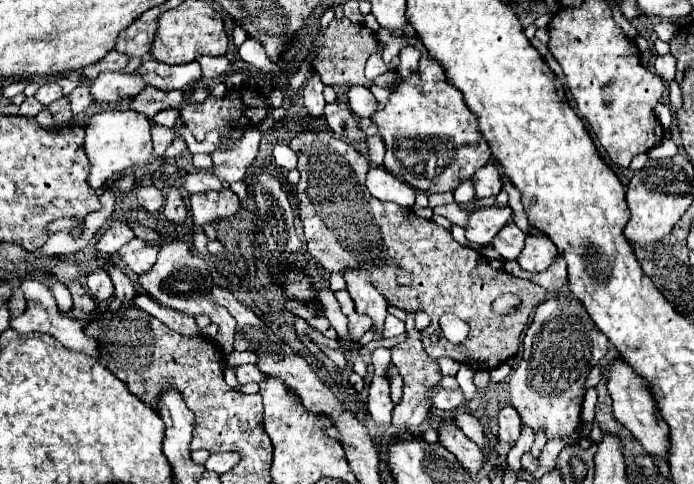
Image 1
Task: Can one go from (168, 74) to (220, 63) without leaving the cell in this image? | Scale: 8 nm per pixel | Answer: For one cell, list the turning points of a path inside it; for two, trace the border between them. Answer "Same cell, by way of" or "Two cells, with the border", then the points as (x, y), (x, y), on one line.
Two cells, with the border (196, 61), (200, 64), (201, 67), (202, 81)

